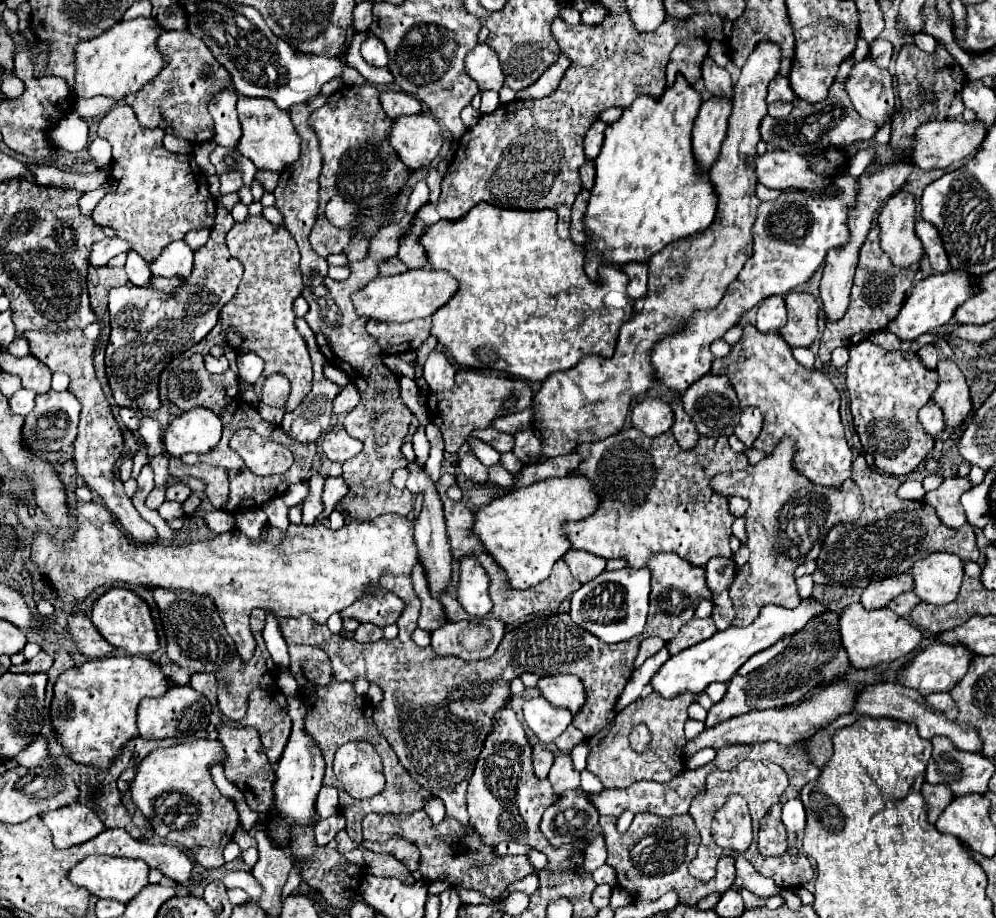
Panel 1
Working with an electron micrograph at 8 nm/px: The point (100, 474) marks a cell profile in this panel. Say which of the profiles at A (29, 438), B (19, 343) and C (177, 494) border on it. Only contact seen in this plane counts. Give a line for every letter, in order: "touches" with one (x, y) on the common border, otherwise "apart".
A: touches (79, 414)
B: touches (27, 342)
C: apart

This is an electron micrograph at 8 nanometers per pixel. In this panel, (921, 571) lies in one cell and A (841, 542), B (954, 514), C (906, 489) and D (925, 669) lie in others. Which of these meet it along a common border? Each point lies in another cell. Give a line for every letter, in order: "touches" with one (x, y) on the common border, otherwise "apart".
A: touches (937, 551)
B: apart
C: apart
D: apart

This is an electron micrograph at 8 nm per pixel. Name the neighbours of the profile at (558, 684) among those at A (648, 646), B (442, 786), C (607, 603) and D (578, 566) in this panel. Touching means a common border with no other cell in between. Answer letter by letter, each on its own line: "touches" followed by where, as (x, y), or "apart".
A: apart
B: touches (580, 681)
C: apart
D: apart

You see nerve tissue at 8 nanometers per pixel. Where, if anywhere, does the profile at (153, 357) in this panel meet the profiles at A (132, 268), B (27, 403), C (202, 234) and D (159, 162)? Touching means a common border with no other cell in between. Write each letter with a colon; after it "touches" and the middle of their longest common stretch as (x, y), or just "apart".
A: touches (137, 285)
B: apart
C: touches (207, 240)
D: touches (214, 215)

